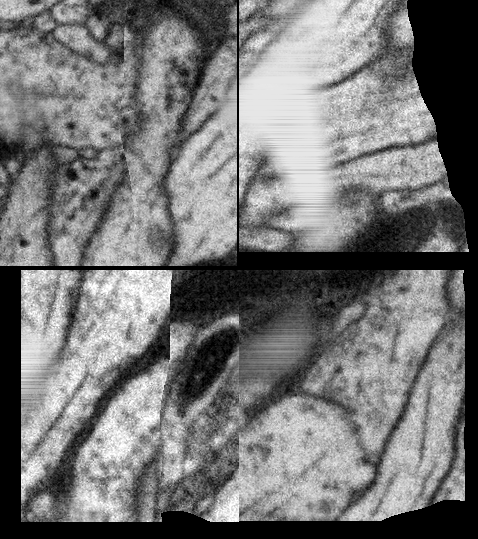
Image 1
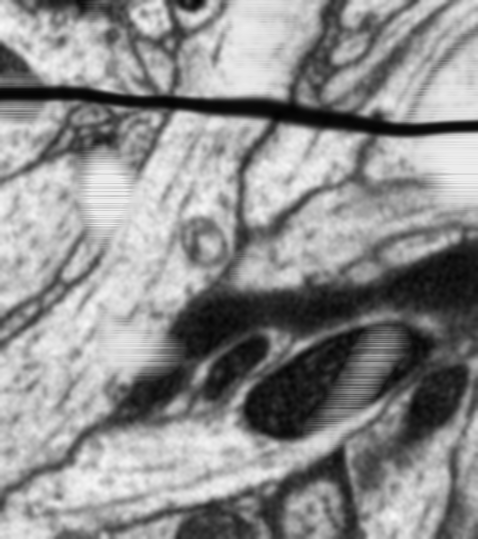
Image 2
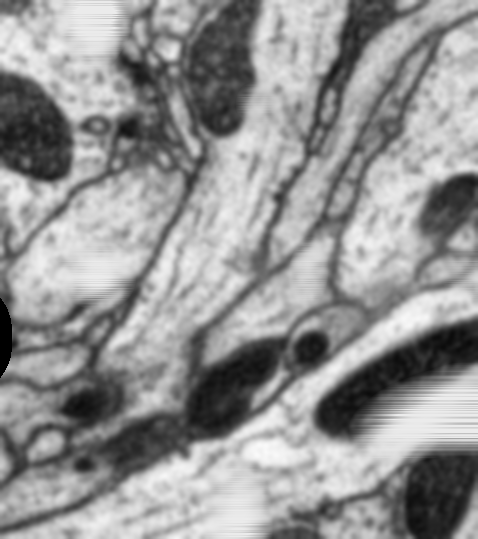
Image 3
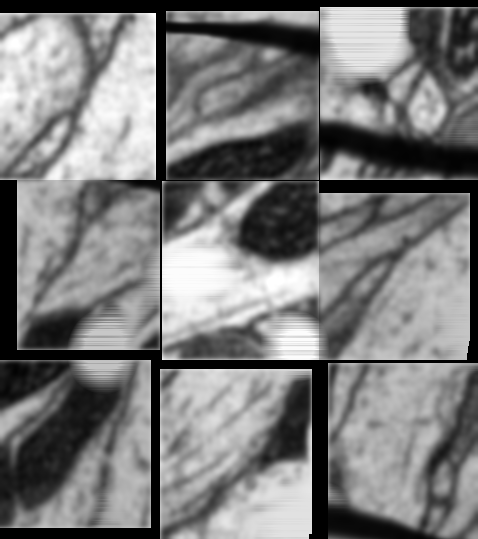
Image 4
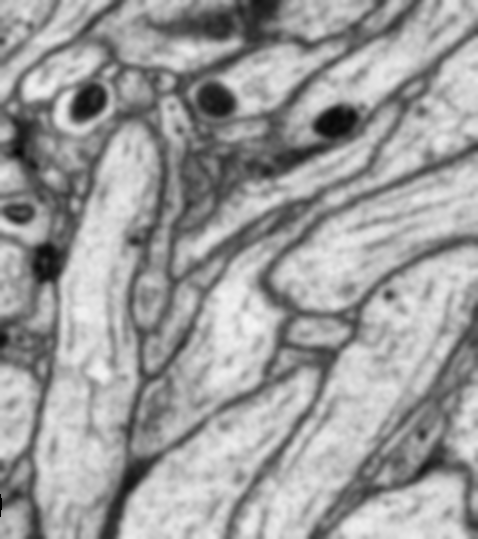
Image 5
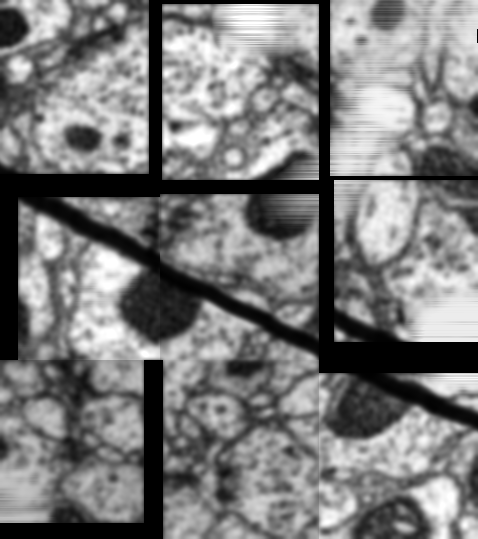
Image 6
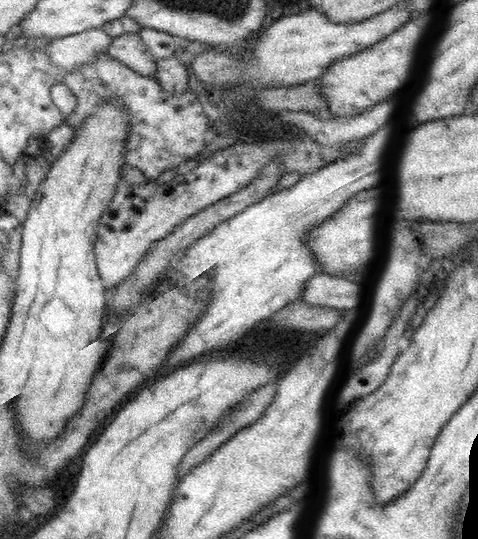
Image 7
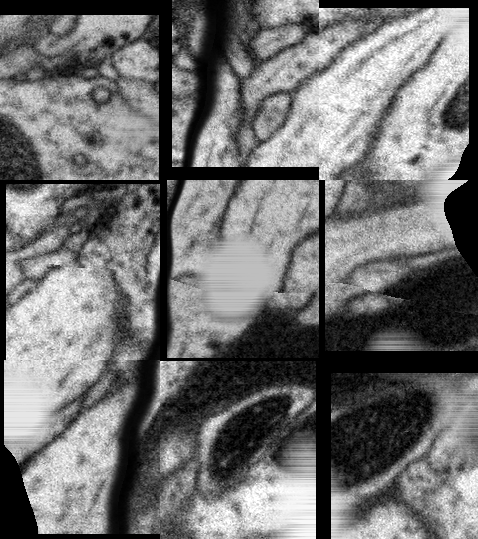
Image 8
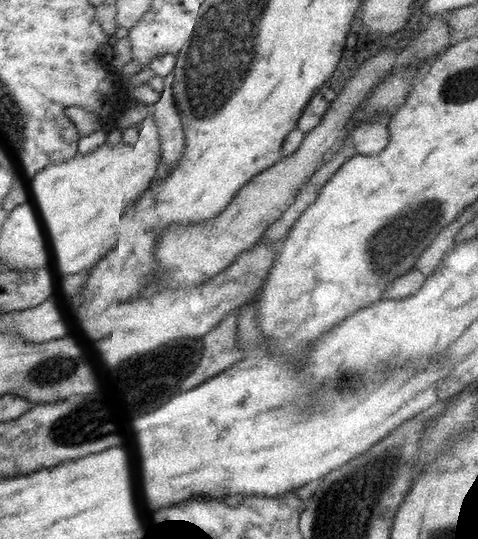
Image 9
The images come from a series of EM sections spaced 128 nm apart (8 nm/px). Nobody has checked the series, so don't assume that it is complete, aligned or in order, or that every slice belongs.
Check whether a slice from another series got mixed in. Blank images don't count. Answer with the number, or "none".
6

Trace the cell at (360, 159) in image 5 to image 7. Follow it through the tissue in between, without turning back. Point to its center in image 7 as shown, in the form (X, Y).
(140, 215)

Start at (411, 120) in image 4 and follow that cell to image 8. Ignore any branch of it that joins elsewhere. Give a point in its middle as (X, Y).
(141, 60)

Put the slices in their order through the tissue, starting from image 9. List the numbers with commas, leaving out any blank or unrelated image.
9, 3, 4, 2, 8, 1, 7, 5

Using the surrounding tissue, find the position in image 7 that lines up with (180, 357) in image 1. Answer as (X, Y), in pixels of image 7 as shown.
(197, 414)

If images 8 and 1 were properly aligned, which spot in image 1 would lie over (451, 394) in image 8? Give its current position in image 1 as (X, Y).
(357, 307)

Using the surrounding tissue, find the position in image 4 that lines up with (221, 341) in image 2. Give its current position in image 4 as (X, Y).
(65, 343)

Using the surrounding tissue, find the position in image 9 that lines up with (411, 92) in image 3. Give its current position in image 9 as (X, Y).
(399, 104)

